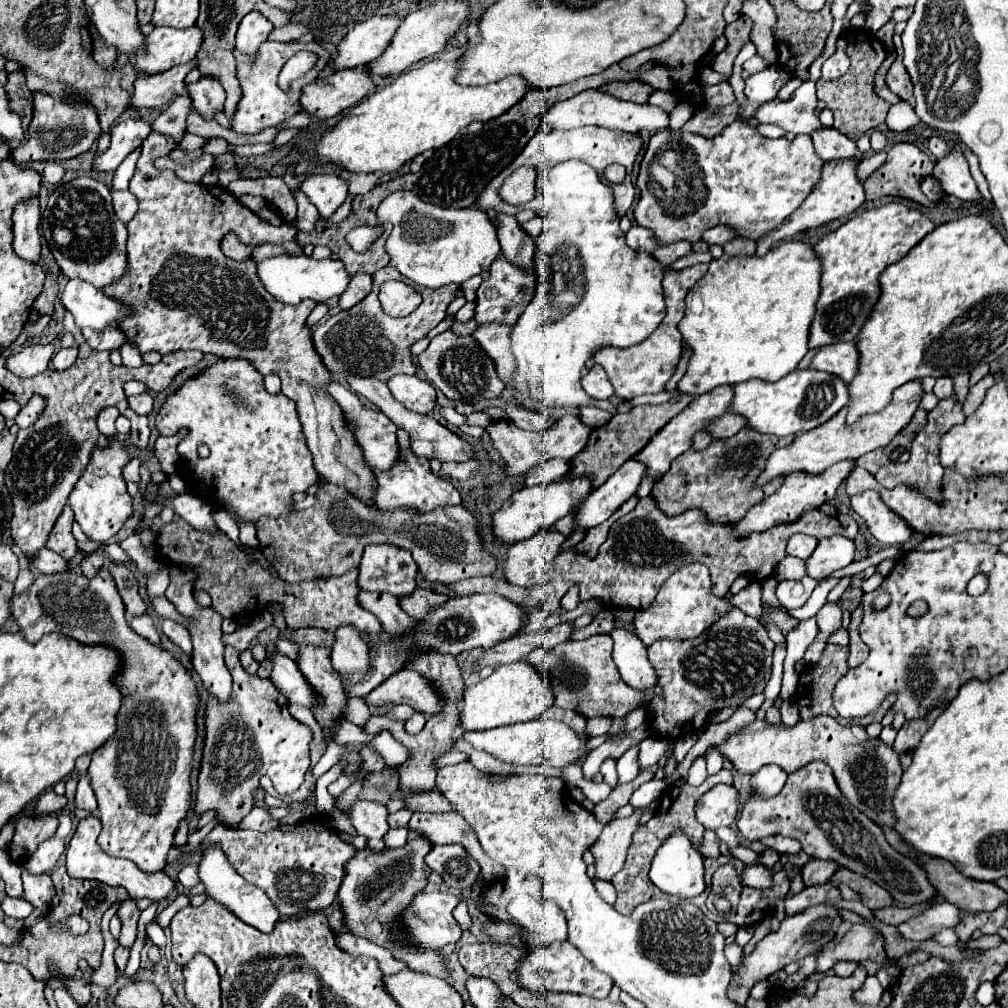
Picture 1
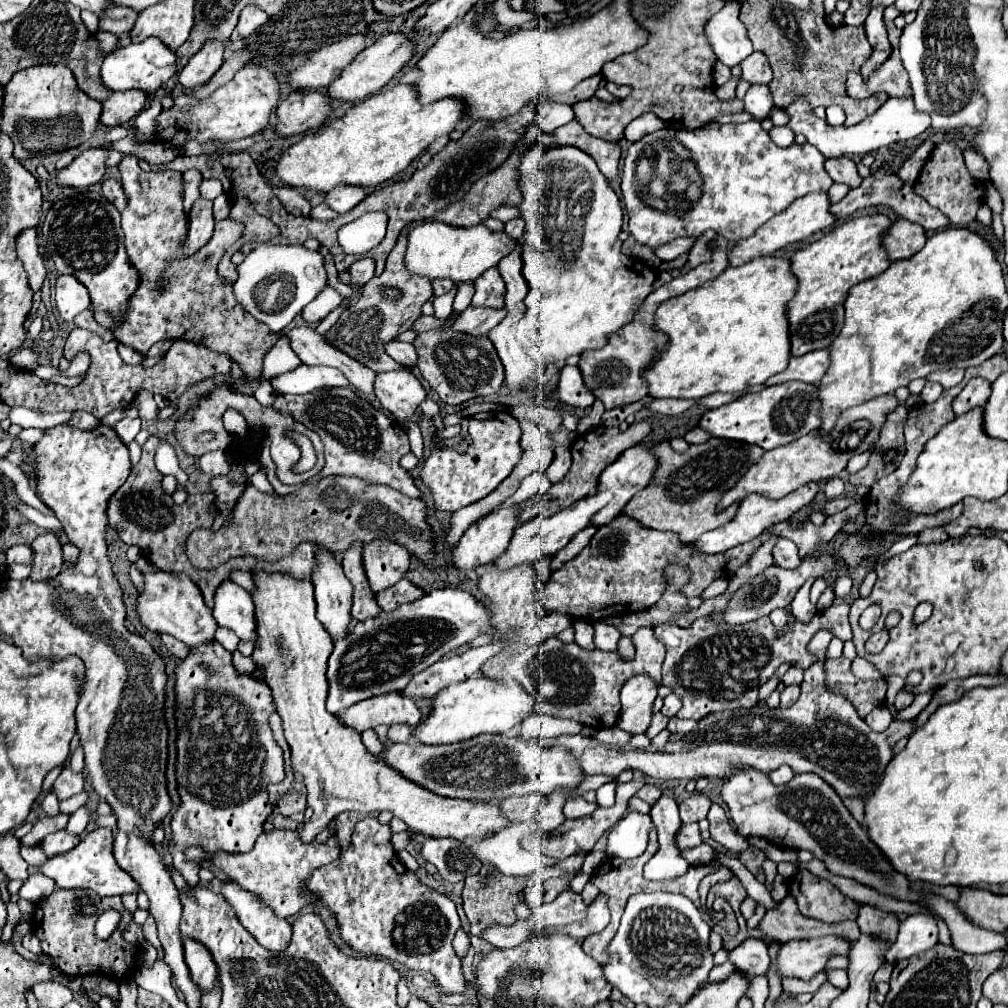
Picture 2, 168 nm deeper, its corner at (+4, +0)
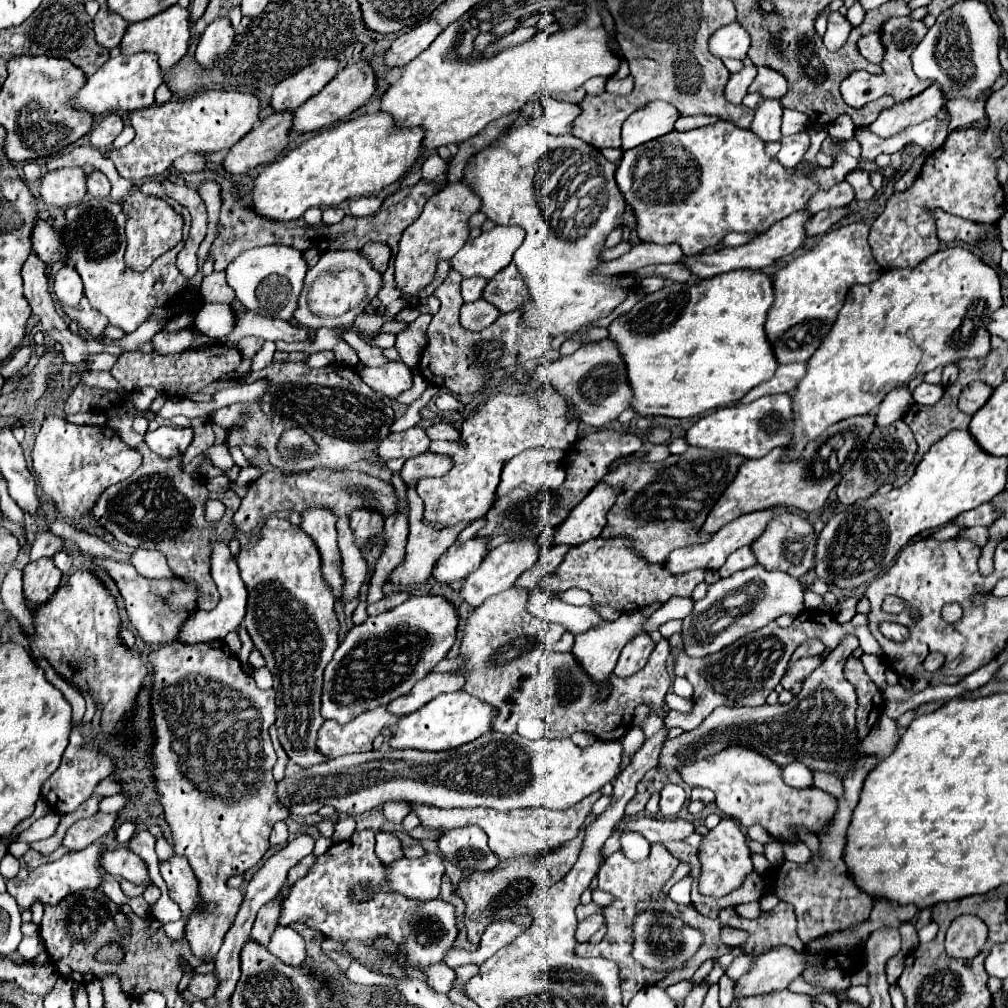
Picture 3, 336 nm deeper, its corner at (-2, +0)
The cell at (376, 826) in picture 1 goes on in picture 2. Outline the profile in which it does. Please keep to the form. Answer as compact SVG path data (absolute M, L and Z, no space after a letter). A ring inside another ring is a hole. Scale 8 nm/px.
M374 817L358 821L350 847L340 853L338 861L314 869L306 879L314 897L312 903L324 903L350 949L430 973L446 993L462 993L466 981L452 949L452 939L460 927L456 905L448 895L426 887L412 871L402 867L390 845L390 835L390 825L382 825Z

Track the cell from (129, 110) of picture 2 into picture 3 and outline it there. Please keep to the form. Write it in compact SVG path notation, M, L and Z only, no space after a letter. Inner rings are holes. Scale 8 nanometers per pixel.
M108 113L96 123L94 131L90 133L90 143L98 149L108 147L122 133L122 129L124 129L124 119L116 113Z

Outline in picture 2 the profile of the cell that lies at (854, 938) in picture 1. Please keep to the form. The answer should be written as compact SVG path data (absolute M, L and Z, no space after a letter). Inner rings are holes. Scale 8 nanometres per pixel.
M818 937L818 939L794 939L782 943L776 955L776 969L782 979L812 979L816 973L826 969L832 955L848 955L850 943L838 937Z

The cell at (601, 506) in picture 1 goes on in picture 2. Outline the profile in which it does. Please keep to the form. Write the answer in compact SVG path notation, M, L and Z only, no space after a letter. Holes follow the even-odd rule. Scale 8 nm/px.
M610 493L588 495L582 501L576 501L574 505L570 505L568 509L562 509L562 511L554 513L552 517L536 517L536 519L530 519L530 521L518 525L518 529L514 529L510 545L506 547L502 557L498 557L494 561L494 565L498 569L506 571L506 569L512 569L512 567L518 567L518 565L532 565L532 563L536 563L538 559L542 559L546 555L554 555L558 549L562 549L574 537L574 533L588 527L590 517L594 513L598 513L598 509L602 509L610 501L610 497L612 497Z

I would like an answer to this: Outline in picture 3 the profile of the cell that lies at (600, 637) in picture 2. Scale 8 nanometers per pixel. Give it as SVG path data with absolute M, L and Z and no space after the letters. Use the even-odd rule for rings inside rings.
M646 633L636 635L632 641L628 641L624 645L614 673L618 677L628 677L628 675L634 675L636 671L640 671L646 665L648 657L650 657L650 653L654 649L654 645L656 643Z

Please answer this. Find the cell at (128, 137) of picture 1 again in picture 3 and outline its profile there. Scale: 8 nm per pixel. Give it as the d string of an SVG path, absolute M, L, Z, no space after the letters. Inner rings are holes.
M66 167L58 171L48 171L42 177L40 195L46 203L56 207L78 205L86 195L88 173L82 167Z

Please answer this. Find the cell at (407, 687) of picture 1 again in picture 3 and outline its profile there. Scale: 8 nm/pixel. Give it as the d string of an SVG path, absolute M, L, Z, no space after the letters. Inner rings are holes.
M380 705L376 709L370 709L366 713L360 713L356 719L348 721L346 725L340 725L338 721L326 721L318 733L316 747L320 747L322 753L328 753L328 757L340 757L346 753L360 753L370 751L374 737L384 727L398 725L402 717L392 715L386 705Z

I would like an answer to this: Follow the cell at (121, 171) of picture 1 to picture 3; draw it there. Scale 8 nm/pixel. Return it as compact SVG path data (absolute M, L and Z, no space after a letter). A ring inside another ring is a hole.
M134 53L134 55L118 55L106 61L92 77L86 79L86 85L80 93L72 99L76 109L86 109L94 115L106 115L108 111L114 113L130 113L136 109L150 107L154 103L154 91L164 83L162 67L158 65L156 53Z

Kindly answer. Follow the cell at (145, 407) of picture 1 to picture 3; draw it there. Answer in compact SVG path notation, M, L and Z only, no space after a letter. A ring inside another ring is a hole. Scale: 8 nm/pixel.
M193 419L191 421L194 431L192 443L188 447L188 451L182 455L180 459L180 469L184 469L196 455L200 455L214 444L215 435L213 433L210 422L201 419Z

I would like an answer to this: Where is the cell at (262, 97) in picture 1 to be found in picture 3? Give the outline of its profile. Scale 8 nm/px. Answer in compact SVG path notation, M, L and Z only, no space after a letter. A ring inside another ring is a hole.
M208 89L182 101L150 105L130 115L130 125L136 131L132 143L124 149L112 149L110 159L118 173L126 179L144 179L164 173L176 157L186 153L214 153L230 149L258 123L260 99L252 93Z

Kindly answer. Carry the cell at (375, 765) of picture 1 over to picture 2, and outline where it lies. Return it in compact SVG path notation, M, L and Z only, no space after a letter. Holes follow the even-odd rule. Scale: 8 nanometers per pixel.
M368 729L366 733L362 733L362 741L364 741L364 745L368 747L368 749L374 749L374 753L378 755L380 751L382 751L382 743L380 743L380 739L378 739L378 735L372 731L372 729Z

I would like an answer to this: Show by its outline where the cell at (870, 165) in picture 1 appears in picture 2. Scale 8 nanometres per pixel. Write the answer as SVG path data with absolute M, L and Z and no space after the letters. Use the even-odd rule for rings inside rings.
M834 183L834 185L828 189L828 199L830 199L830 203L838 203L848 191L850 191L850 187L846 187L846 185L842 185L842 183Z

